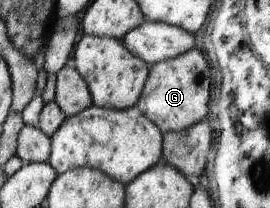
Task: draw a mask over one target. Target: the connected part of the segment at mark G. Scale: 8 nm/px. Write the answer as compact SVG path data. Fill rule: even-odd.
M194 46L181 56L175 56L175 58L150 66L136 106L162 133L187 130L208 118L207 103L210 86L209 64L201 51Z

